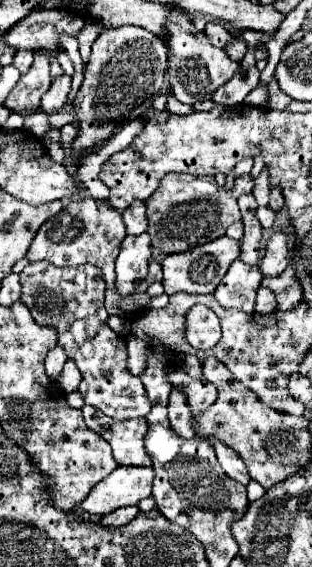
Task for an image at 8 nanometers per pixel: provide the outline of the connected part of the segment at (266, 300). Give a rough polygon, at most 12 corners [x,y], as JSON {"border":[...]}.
{"border":[[266,287],[258,289],[256,313],[276,311],[276,297]]}

